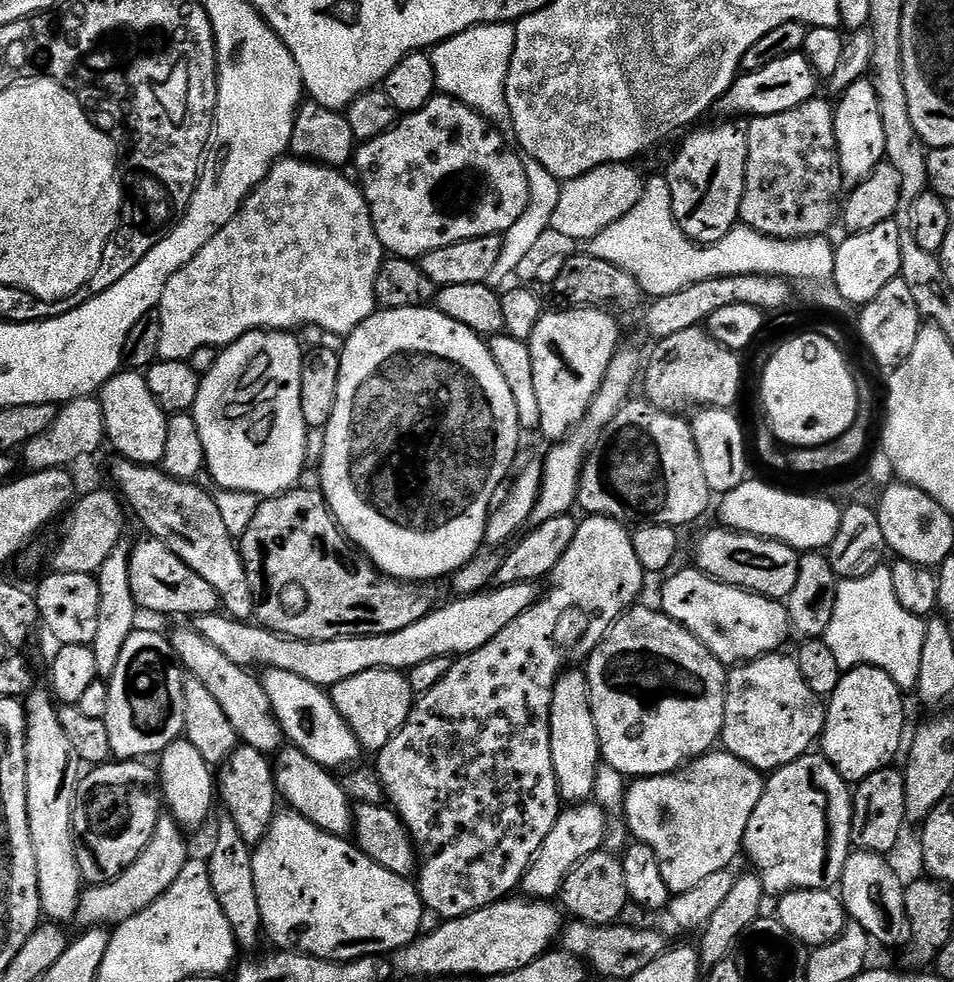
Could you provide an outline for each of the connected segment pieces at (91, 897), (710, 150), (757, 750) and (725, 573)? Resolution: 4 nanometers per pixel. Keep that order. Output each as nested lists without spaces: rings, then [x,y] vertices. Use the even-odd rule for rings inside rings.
[[[170,814],[161,815],[154,826],[154,834],[150,834],[150,842],[138,854],[138,858],[122,874],[118,874],[107,884],[93,884],[85,887],[80,894],[80,901],[76,907],[75,923],[80,923],[81,929],[99,928],[101,926],[115,926],[126,922],[126,918],[134,918],[134,914],[142,914],[150,902],[158,902],[170,886],[182,874],[182,866],[190,859],[188,840],[185,829]]]
[[[716,122],[713,128],[697,127],[697,132],[689,131],[684,145],[676,152],[672,165],[666,171],[666,179],[670,186],[670,198],[674,218],[686,234],[695,244],[717,244],[730,230],[737,227],[740,219],[740,207],[742,206],[742,194],[746,186],[746,158],[748,157],[748,129],[740,122]]]
[[[769,654],[759,656],[756,660],[745,660],[727,673],[724,682],[724,725],[719,743],[723,751],[746,762],[751,768],[757,768],[761,774],[774,773],[782,766],[809,755],[824,733],[825,701],[818,698],[810,686],[806,686],[806,678],[802,678],[802,670],[798,670],[796,659],[791,655],[780,655],[784,654]]]
[[[708,528],[696,540],[695,567],[710,578],[721,580],[735,588],[745,588],[771,600],[787,601],[794,582],[798,582],[801,553],[788,544],[768,540],[764,536],[750,536],[747,532],[733,532],[731,528]]]

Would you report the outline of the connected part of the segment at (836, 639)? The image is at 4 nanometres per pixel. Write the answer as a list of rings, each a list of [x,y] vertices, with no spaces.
[[[888,566],[875,568],[870,574],[866,574],[866,578],[854,578],[853,580],[840,580],[836,585],[836,601],[834,602],[834,618],[830,618],[830,626],[825,630],[822,639],[826,642],[826,646],[830,646],[830,650],[834,653],[834,659],[837,660],[841,670],[850,668],[861,668],[863,664],[866,666],[874,666],[878,670],[886,670],[886,674],[890,674],[890,678],[894,678],[894,682],[900,687],[901,692],[908,694],[913,691],[918,682],[918,670],[922,663],[922,642],[926,642],[926,623],[921,617],[910,614],[910,610],[902,607],[902,602],[898,602],[898,597],[894,594],[894,578],[892,577],[892,569]]]

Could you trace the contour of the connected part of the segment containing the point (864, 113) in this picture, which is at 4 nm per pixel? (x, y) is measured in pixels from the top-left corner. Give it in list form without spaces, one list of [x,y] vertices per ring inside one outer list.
[[[871,79],[854,82],[850,90],[839,93],[835,101],[834,134],[840,155],[839,175],[848,186],[861,184],[874,170],[874,166],[885,163],[886,134],[882,130],[882,110],[878,110],[878,96],[874,94]]]

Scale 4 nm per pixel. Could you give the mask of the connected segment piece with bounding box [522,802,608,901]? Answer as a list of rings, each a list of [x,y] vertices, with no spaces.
[[[594,802],[565,807],[554,822],[554,830],[546,834],[546,842],[542,842],[538,854],[532,859],[528,873],[524,876],[523,895],[534,900],[547,901],[559,897],[560,887],[566,882],[570,870],[574,870],[574,866],[578,866],[578,862],[582,862],[590,854],[604,848],[604,835],[607,829],[607,815],[604,809]]]

